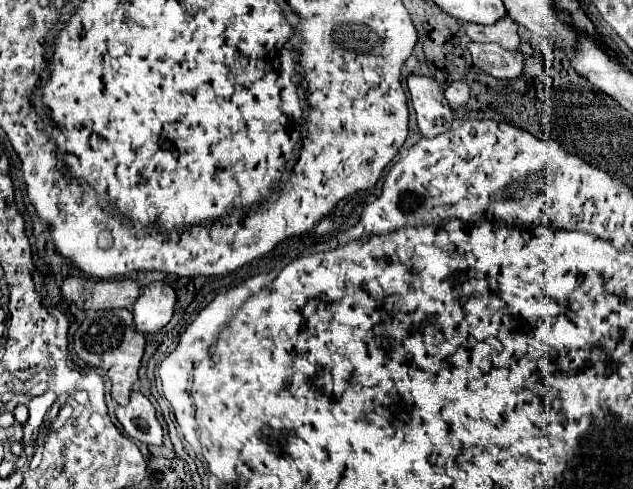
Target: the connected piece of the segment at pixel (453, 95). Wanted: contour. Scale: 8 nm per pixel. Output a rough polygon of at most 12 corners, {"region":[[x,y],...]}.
{"region":[[463,81],[445,89],[449,105],[465,105],[469,87]]}

